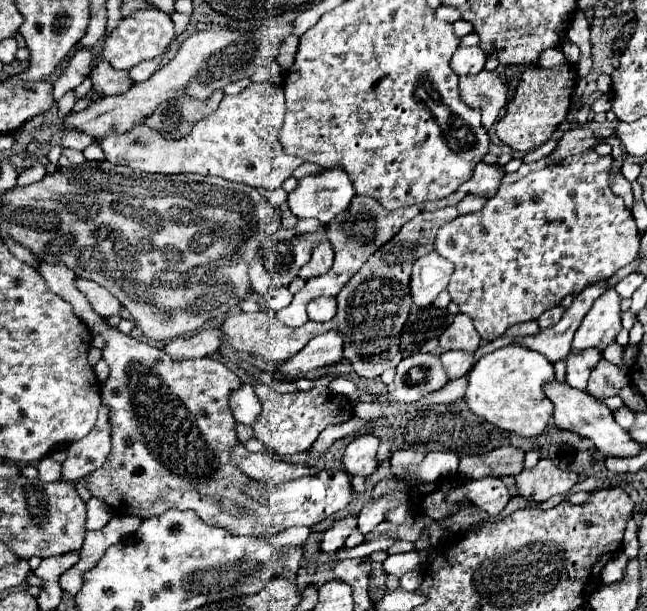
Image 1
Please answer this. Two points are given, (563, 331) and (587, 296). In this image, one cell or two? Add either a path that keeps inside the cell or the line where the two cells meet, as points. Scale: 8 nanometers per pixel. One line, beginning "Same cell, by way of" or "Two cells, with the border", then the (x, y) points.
Same cell, by way of (562, 327), (585, 306)

